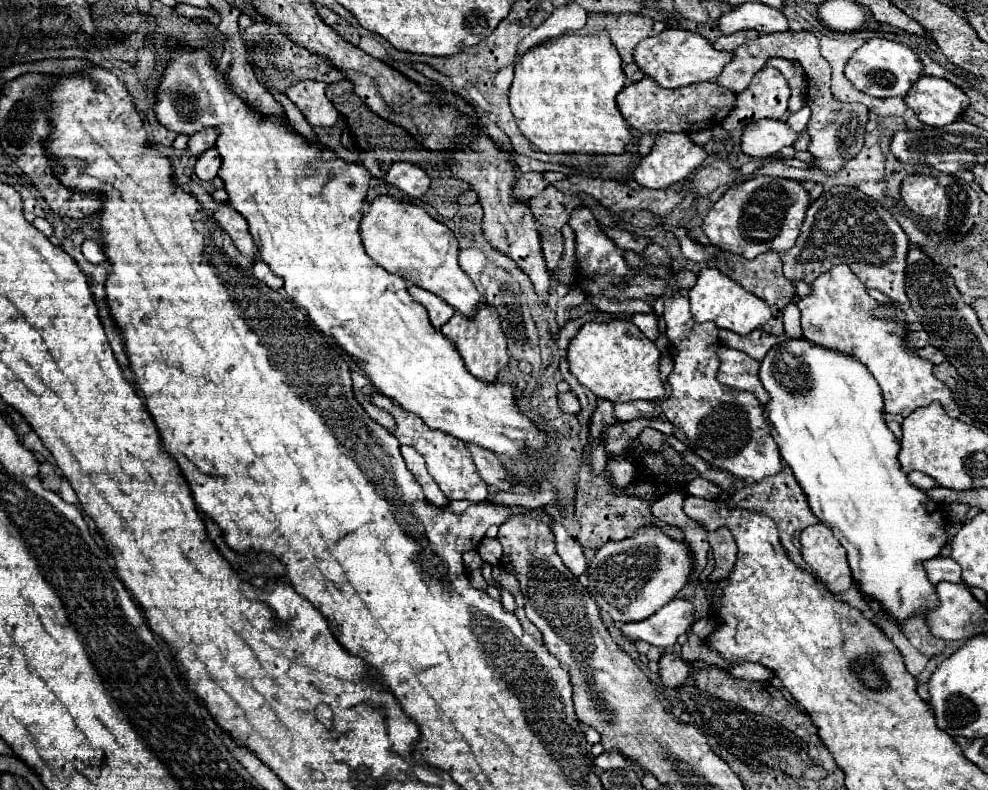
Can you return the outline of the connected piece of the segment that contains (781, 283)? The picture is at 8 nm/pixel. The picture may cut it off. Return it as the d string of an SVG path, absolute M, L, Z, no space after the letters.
M718 249L716 257L712 259L712 263L722 271L722 273L732 277L734 281L738 281L746 291L758 295L774 313L774 317L762 325L762 331L766 333L772 333L772 335L784 335L784 325L782 325L782 309L786 303L790 303L794 299L794 285L782 275L782 261L778 257L776 251L768 251L768 253L762 253L754 259L744 259L740 255L734 255L730 252L723 252Z

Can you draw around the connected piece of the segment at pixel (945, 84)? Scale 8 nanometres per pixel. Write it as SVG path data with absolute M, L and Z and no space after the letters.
M922 75L912 85L904 101L910 109L914 109L922 123L932 127L944 127L952 121L958 121L970 105L968 95L960 87L946 79L928 75Z

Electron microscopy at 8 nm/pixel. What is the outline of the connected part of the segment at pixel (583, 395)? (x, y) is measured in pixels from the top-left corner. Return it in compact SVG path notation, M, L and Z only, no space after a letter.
M566 355L560 357L560 373L562 373L562 379L564 379L564 381L570 385L570 389L576 393L576 397L578 397L578 401L580 401L580 405L582 405L582 411L580 411L578 419L580 419L582 425L586 425L588 419L590 419L590 415L592 415L592 411L596 409L598 399L592 395L592 391L584 389L584 385L580 385L580 383L576 381L576 377L572 377L572 373L570 373L570 369L568 369L568 363L566 363Z

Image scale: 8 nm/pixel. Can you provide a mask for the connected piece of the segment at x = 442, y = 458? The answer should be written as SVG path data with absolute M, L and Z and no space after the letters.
M376 389L370 393L370 401L376 407L382 407L384 411L388 411L396 419L394 437L400 441L400 445L414 447L426 459L430 475L436 479L436 483L440 485L440 489L444 491L444 495L450 501L466 499L470 503L478 503L478 501L484 501L488 497L488 483L484 483L482 477L478 475L478 469L476 469L474 459L470 455L470 449L462 441L456 441L456 437L452 437L452 435L430 429L428 425L424 425L424 421L420 421L420 417L404 411L402 407L396 407L394 401L380 395L380 391L376 391Z

